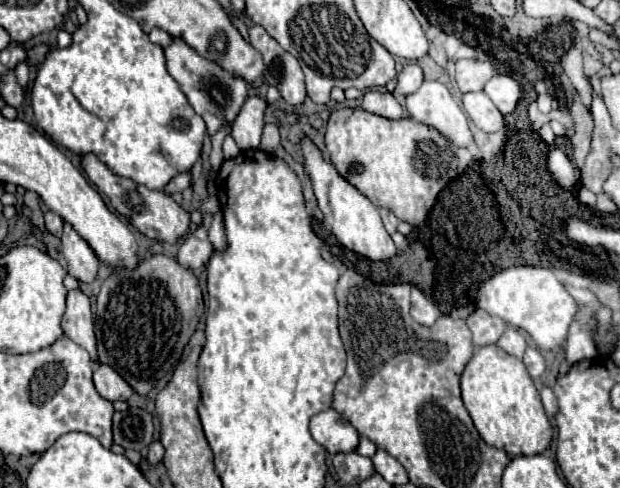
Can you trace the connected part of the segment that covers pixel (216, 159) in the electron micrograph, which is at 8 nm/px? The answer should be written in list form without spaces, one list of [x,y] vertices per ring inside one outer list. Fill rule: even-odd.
[[[226,124],[222,130],[218,130],[218,134],[212,136],[212,154],[210,154],[210,164],[214,168],[214,172],[218,172],[218,166],[222,164],[224,156],[222,156],[222,140],[224,136],[230,134],[230,124]]]

